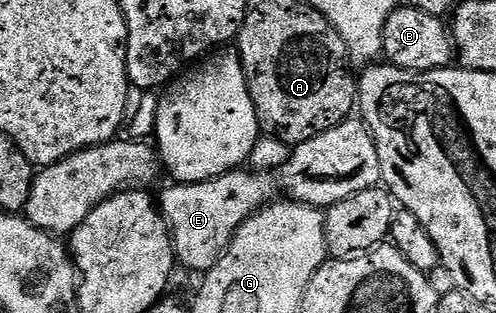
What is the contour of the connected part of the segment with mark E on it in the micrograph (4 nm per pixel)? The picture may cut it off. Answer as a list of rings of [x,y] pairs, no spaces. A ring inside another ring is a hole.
[[[349,119],[314,139],[303,141],[289,152],[287,163],[275,171],[244,172],[224,173],[213,181],[193,185],[172,183],[164,194],[159,194],[160,213],[172,234],[176,260],[183,268],[185,265],[197,275],[203,275],[215,267],[232,246],[236,232],[253,213],[259,213],[281,194],[301,205],[327,207],[358,191],[377,188],[382,181],[376,140],[360,119]]]

